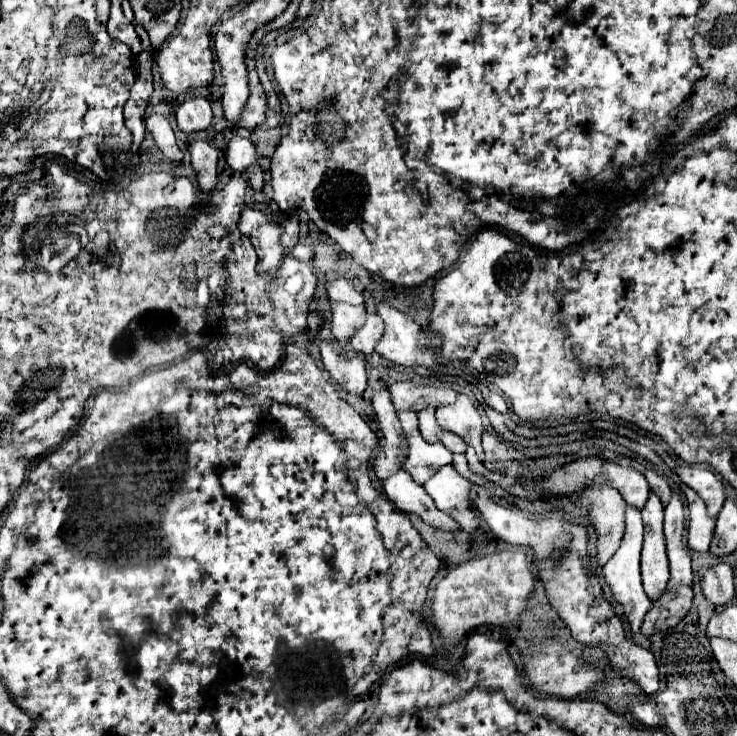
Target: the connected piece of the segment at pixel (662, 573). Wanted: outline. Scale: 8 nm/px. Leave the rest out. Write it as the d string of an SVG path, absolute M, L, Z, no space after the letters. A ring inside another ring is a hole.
M653 491L649 493L645 507L641 509L641 517L645 525L645 541L641 551L641 577L647 597L653 599L657 597L657 593L661 593L661 589L667 587L669 581L669 563L663 539L663 505Z

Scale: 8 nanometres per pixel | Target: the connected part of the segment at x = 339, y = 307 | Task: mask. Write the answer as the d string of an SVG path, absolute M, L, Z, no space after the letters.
M331 301L331 313L333 313L333 335L341 345L347 345L353 331L365 323L365 307L353 307L347 303Z

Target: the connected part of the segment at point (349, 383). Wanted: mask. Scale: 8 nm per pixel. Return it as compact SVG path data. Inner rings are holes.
M333 341L321 343L321 359L325 369L331 373L331 377L349 393L361 395L367 385L365 377L365 361L359 355L349 357L343 351L335 349L337 345Z

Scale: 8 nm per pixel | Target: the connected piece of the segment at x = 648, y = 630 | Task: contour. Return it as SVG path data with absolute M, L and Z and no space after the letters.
M679 585L677 589L665 589L659 599L653 601L653 607L647 611L641 633L653 635L661 629L669 629L687 615L693 599L691 585Z

